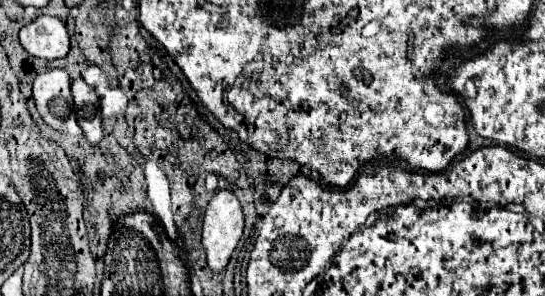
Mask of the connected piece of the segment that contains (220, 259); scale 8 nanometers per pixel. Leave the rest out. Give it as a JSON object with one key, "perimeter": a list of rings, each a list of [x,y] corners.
{"perimeter":[[[229,189],[217,191],[203,215],[203,249],[207,255],[207,265],[213,271],[223,271],[229,263],[243,235],[243,211]]]}

